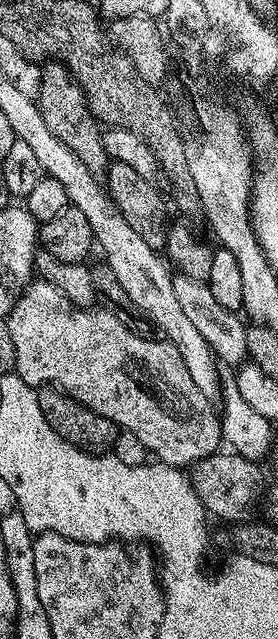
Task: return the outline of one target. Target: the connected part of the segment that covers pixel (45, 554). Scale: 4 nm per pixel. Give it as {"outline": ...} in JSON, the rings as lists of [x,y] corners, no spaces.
{"outline":[[[37,532],[32,543],[36,590],[48,617],[51,613],[164,613],[158,565],[147,548],[136,547],[140,549],[128,554],[116,545],[120,543],[74,541],[60,533]]]}

